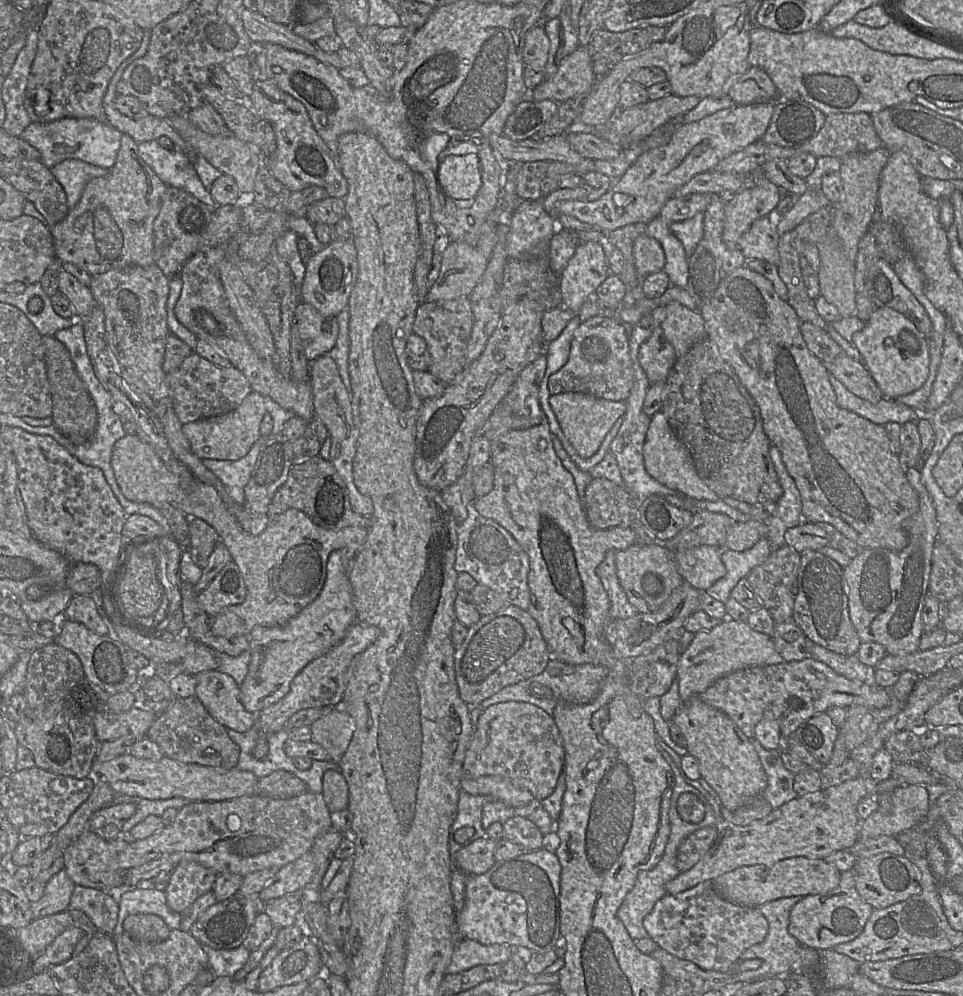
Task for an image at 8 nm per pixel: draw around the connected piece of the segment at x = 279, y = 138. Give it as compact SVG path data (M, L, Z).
M264 76L254 82L253 92L245 102L256 115L268 121L274 130L277 147L271 157L265 158L265 165L278 181L291 192L309 186L319 186L327 191L329 197L343 199L346 197L348 192L346 179L334 155L315 130L301 102Z

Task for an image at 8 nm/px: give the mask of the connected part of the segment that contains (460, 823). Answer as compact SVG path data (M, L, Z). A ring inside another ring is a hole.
M463 790L459 792L457 815L449 829L448 845L451 856L462 847L470 844L478 838L485 836L485 830L482 827L482 809L491 799L487 796L471 795ZM462 827L471 827L474 834L463 843L457 843L453 839L455 832Z

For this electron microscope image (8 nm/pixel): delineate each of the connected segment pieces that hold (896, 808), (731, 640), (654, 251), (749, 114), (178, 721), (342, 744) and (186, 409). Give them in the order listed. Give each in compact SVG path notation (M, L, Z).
M902 785L892 793L892 810L888 814L874 812L860 824L859 839L901 834L922 822L929 811L925 786Z
M726 618L713 629L696 633L689 647L681 654L677 668L681 704L704 693L715 681L733 672L751 667L778 665L783 661L771 636L752 630L748 623Z
M645 233L635 238L632 253L635 269L640 278L662 270L665 265L665 254L660 243Z
M773 101L750 105L735 105L703 119L680 123L668 144L643 153L617 179L612 179L610 190L594 201L562 201L559 213L575 217L591 227L609 232L634 223L647 224L659 213L675 191L693 176L713 170L727 156L761 139L774 111Z
M195 695L172 701L171 707L157 716L146 737L158 744L164 756L180 763L230 770L236 767L239 758L239 748L229 738L227 729L206 711Z
M333 707L309 727L311 741L321 745L338 762L345 754L355 730L354 719L341 707Z
M195 351L176 370L166 373L166 378L173 395L173 410L183 424L228 413L252 391L248 379L235 366L216 366Z

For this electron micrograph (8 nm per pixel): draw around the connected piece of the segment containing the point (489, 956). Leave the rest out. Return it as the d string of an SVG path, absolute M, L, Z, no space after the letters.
M462 939L455 947L450 964L447 967L445 974L463 972L479 965L503 965L510 959L514 951L514 948L506 945L483 945L474 940Z

